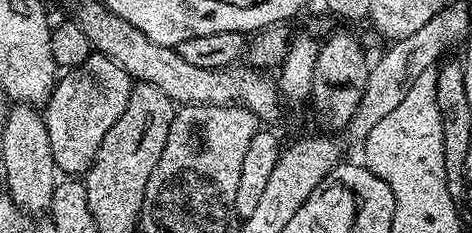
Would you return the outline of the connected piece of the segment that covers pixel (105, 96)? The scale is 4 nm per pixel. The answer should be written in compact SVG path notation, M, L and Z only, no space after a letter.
M89 53L86 61L65 70L57 78L52 96L49 97L47 103L43 104L42 114L46 133L50 133L50 153L54 153L56 166L65 176L79 176L92 166L94 157L98 153L98 145L102 145L102 137L110 133L110 125L118 121L122 109L126 109L126 101L130 101L133 82L133 79L126 73L126 69L122 69L122 65L110 61L110 57L99 53Z

